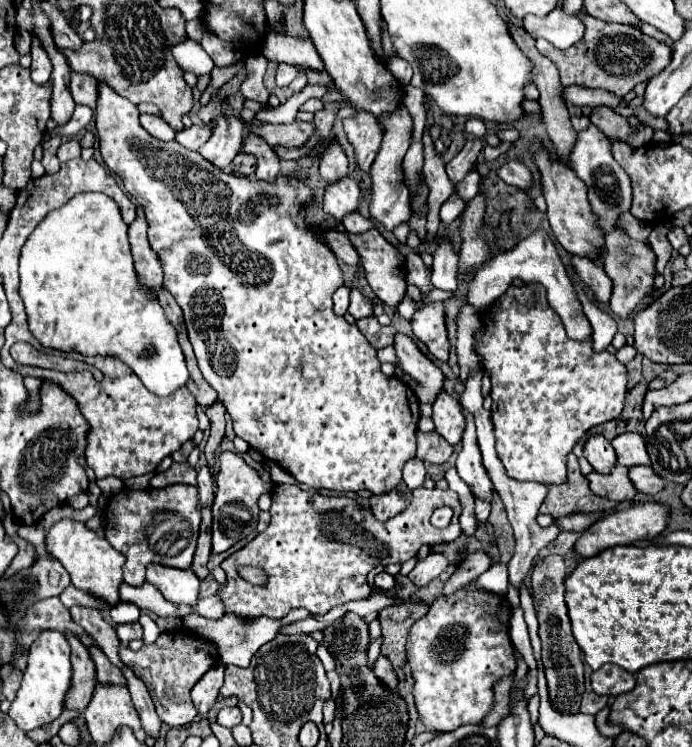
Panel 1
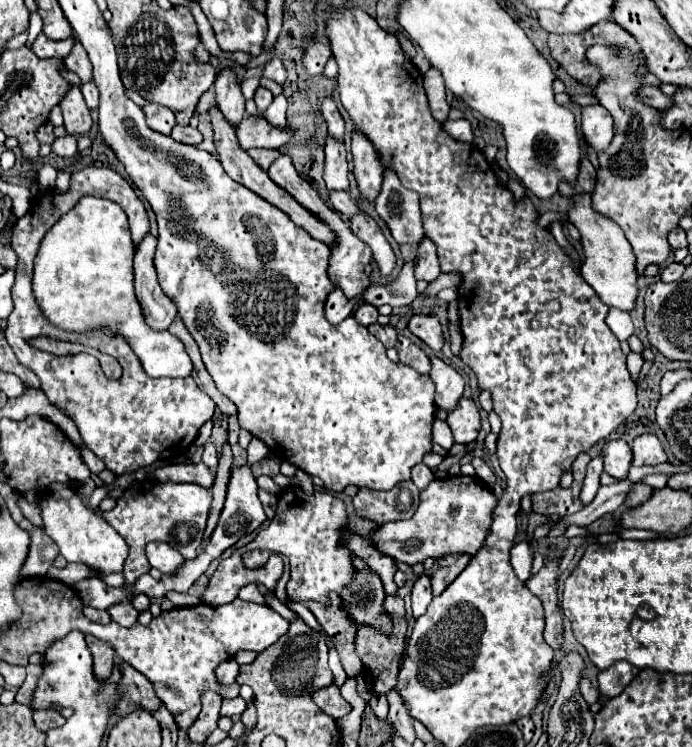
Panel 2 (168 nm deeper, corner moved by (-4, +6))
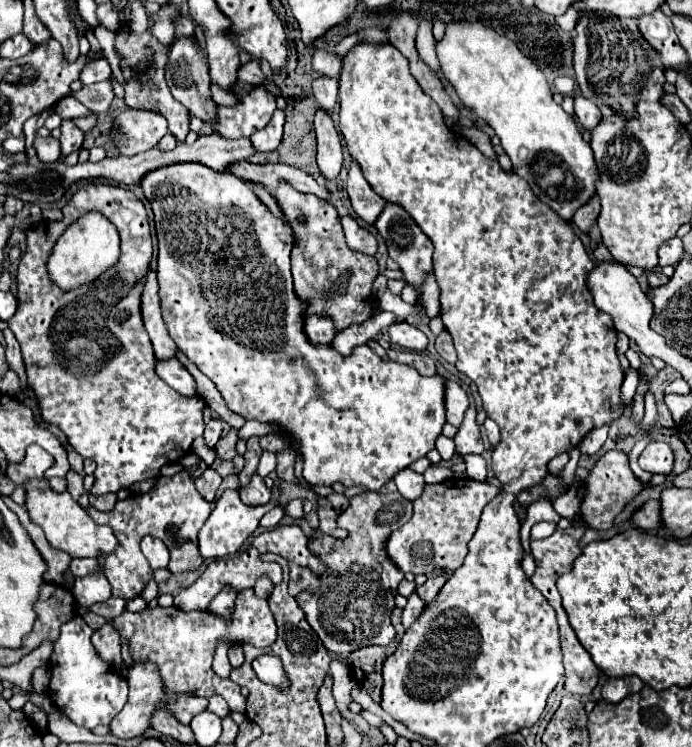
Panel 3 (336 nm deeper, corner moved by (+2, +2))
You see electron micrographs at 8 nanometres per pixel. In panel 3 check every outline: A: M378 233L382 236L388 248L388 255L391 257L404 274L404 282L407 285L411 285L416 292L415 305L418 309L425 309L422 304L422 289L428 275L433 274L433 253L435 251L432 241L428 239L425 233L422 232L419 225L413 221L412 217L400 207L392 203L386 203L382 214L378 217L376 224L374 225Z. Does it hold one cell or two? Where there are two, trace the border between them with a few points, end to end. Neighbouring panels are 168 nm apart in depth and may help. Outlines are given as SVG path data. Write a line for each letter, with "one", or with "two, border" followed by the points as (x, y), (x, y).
A: one

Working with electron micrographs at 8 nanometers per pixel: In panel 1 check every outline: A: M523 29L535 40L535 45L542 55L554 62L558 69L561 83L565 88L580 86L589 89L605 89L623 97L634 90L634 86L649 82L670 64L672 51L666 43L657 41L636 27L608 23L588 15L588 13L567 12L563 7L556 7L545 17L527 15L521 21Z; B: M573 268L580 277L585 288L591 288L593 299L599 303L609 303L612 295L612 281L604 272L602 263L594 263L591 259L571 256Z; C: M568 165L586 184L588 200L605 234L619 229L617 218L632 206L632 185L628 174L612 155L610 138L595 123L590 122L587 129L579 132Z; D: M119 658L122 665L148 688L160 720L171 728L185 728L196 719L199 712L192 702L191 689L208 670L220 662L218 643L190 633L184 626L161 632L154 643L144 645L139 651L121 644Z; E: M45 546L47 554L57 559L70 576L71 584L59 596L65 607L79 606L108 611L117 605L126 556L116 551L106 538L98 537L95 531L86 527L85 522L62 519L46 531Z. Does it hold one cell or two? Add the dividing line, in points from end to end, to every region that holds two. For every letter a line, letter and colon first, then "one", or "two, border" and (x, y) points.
A: two, border (582, 15), (584, 31), (578, 42), (562, 49), (545, 38), (535, 40)
B: one
C: one
D: one
E: two, border (71, 584), (73, 583), (78, 588), (88, 590), (93, 594), (101, 595), (112, 605)

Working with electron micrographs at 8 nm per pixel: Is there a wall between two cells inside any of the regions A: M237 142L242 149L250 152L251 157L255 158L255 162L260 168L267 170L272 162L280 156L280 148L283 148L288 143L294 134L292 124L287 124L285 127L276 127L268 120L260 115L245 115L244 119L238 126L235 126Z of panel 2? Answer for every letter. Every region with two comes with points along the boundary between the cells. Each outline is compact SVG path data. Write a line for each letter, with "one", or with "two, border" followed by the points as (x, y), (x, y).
A: two, border (278, 150), (255, 147), (249, 151)

